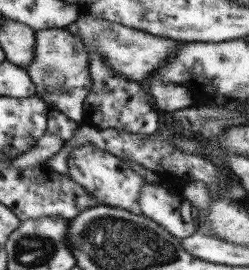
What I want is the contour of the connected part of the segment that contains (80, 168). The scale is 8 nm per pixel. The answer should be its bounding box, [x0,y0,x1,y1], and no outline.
[67,145,146,210]

